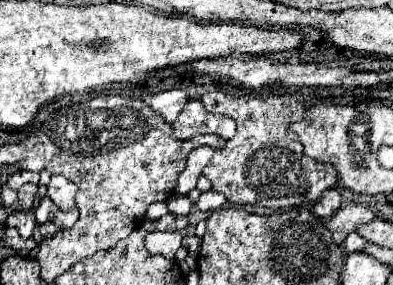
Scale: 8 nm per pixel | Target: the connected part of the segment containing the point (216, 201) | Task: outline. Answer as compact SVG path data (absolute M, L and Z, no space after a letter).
M207 191L207 193L201 193L199 201L197 201L197 207L201 211L211 211L211 209L219 209L225 205L225 195L223 193L217 193L217 191Z

